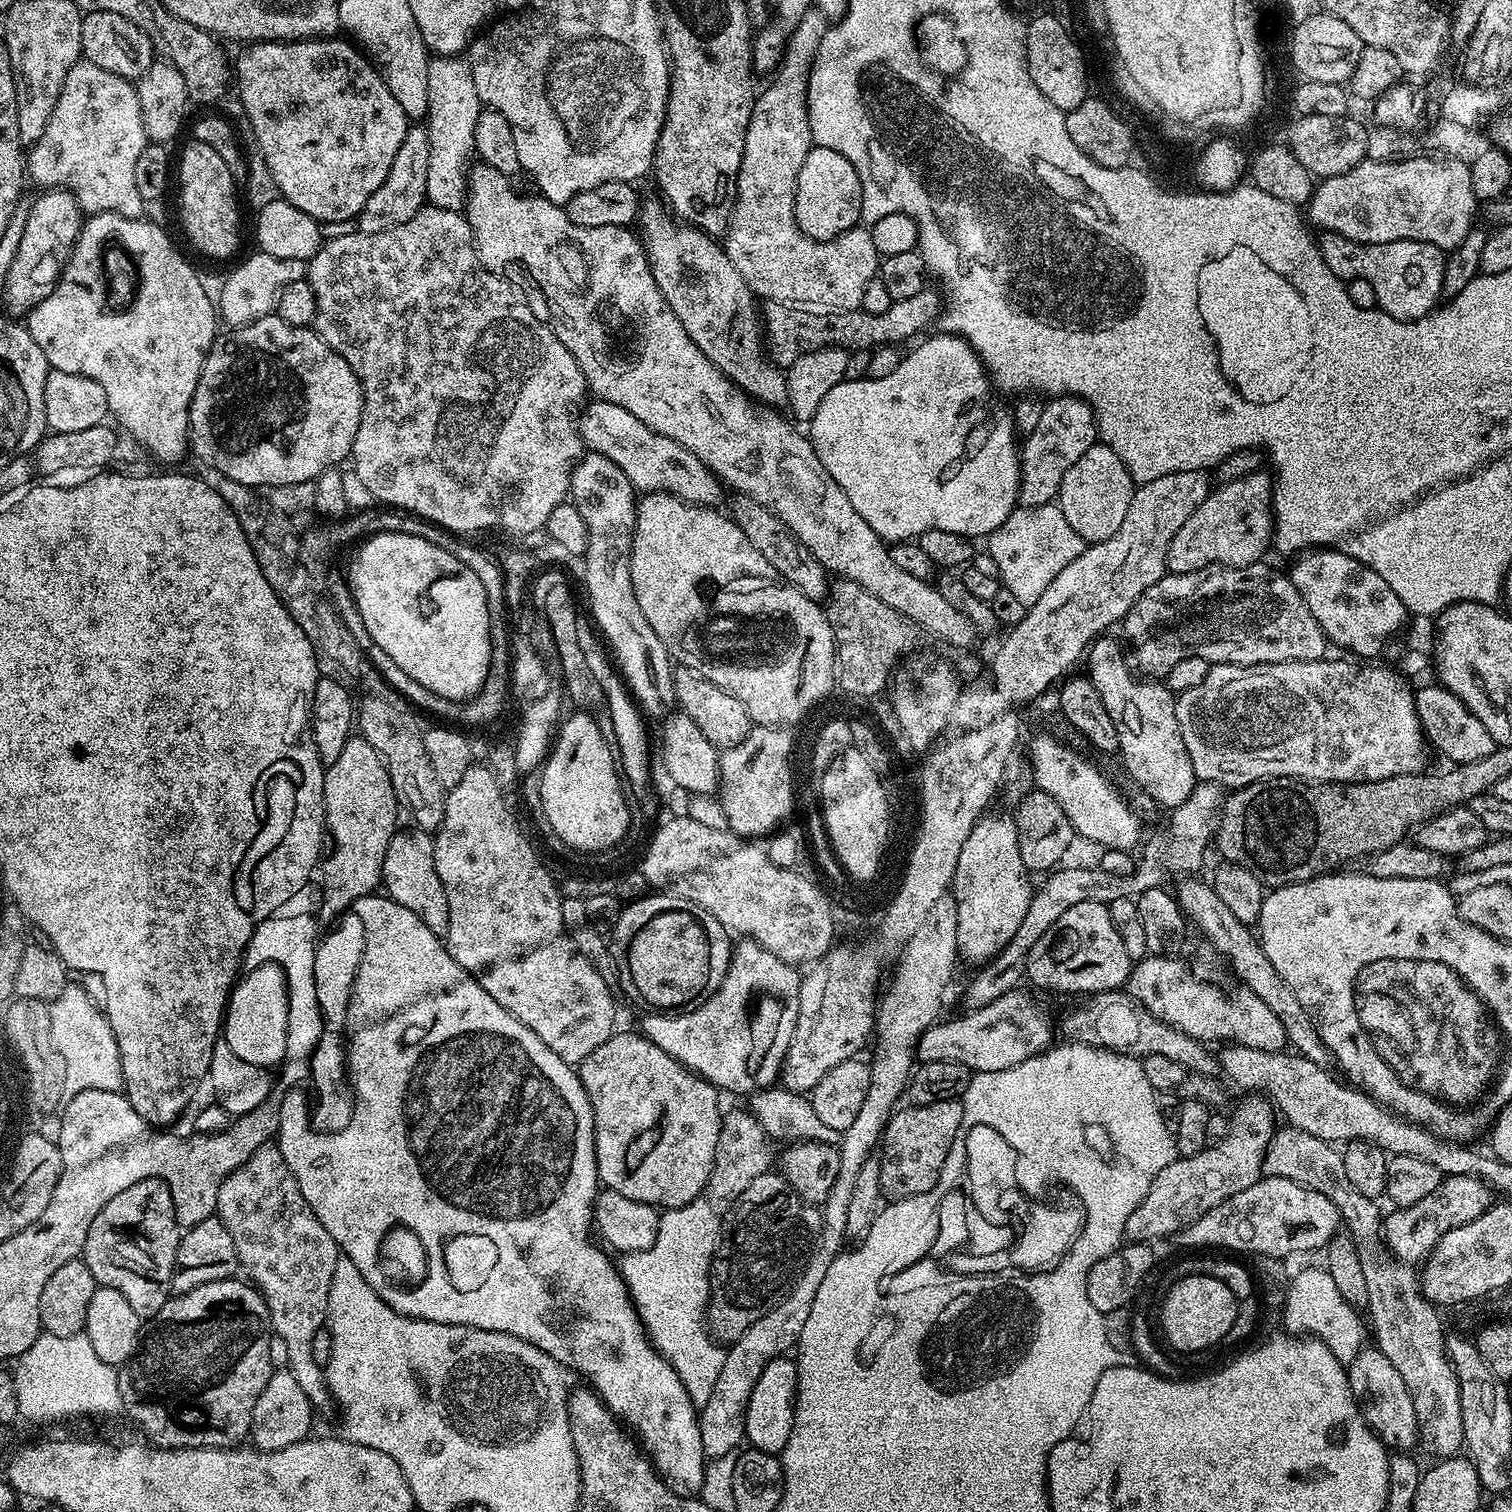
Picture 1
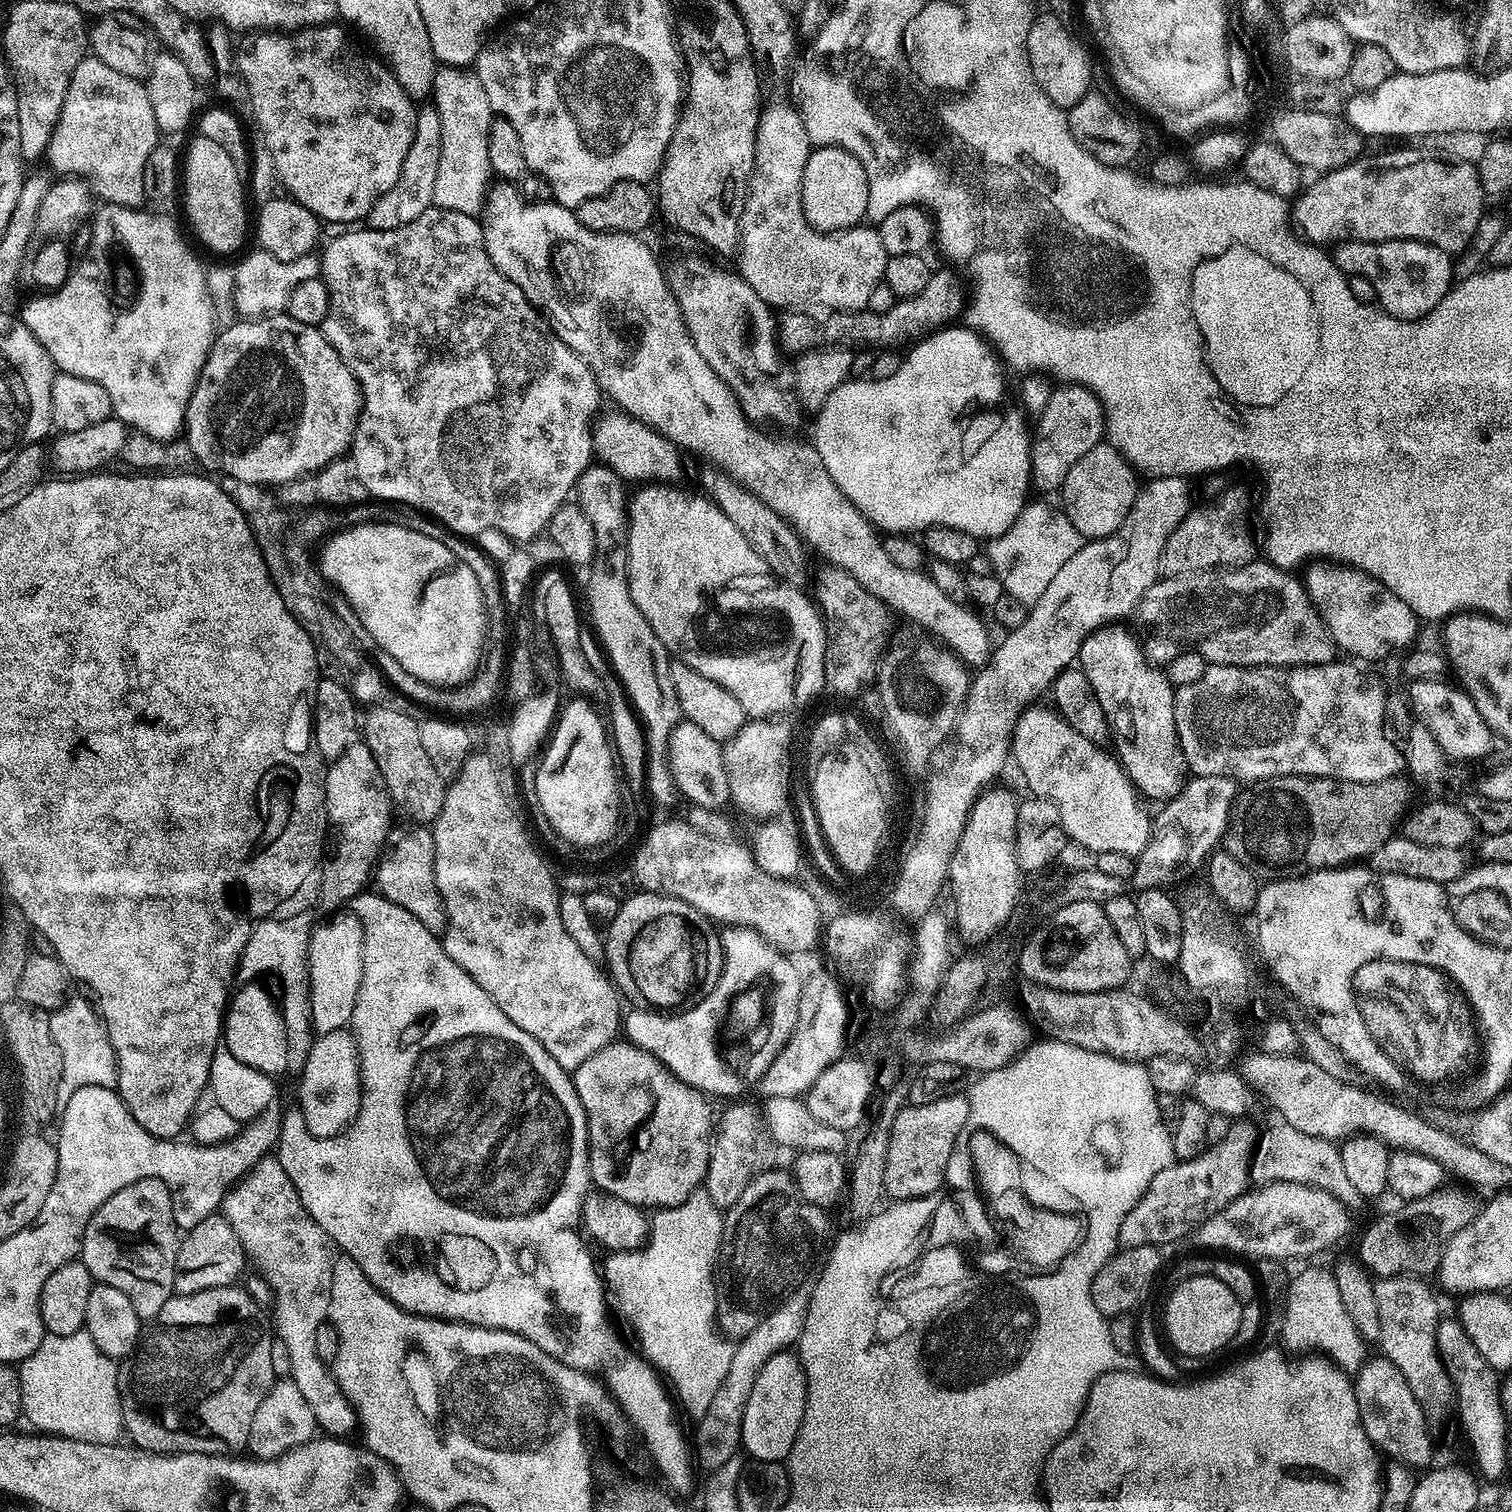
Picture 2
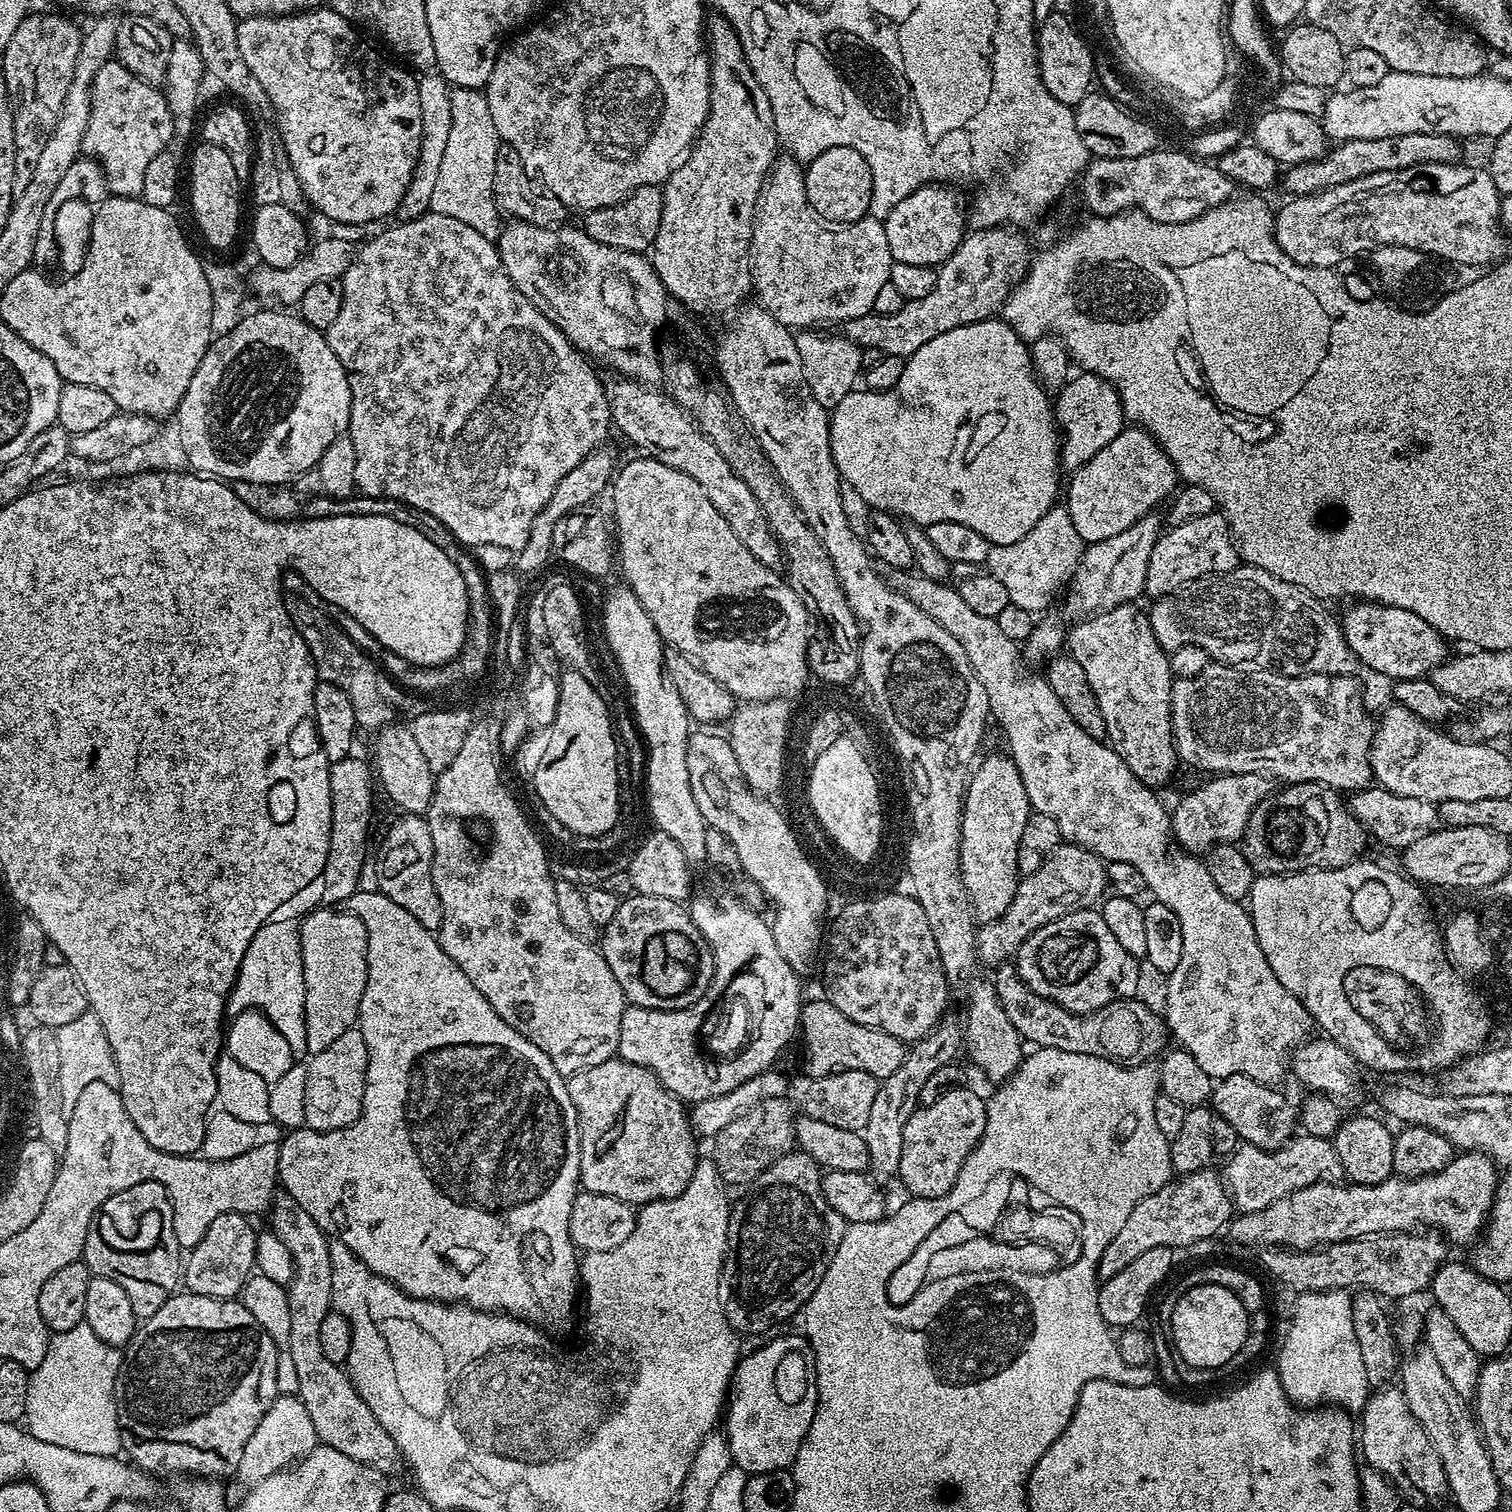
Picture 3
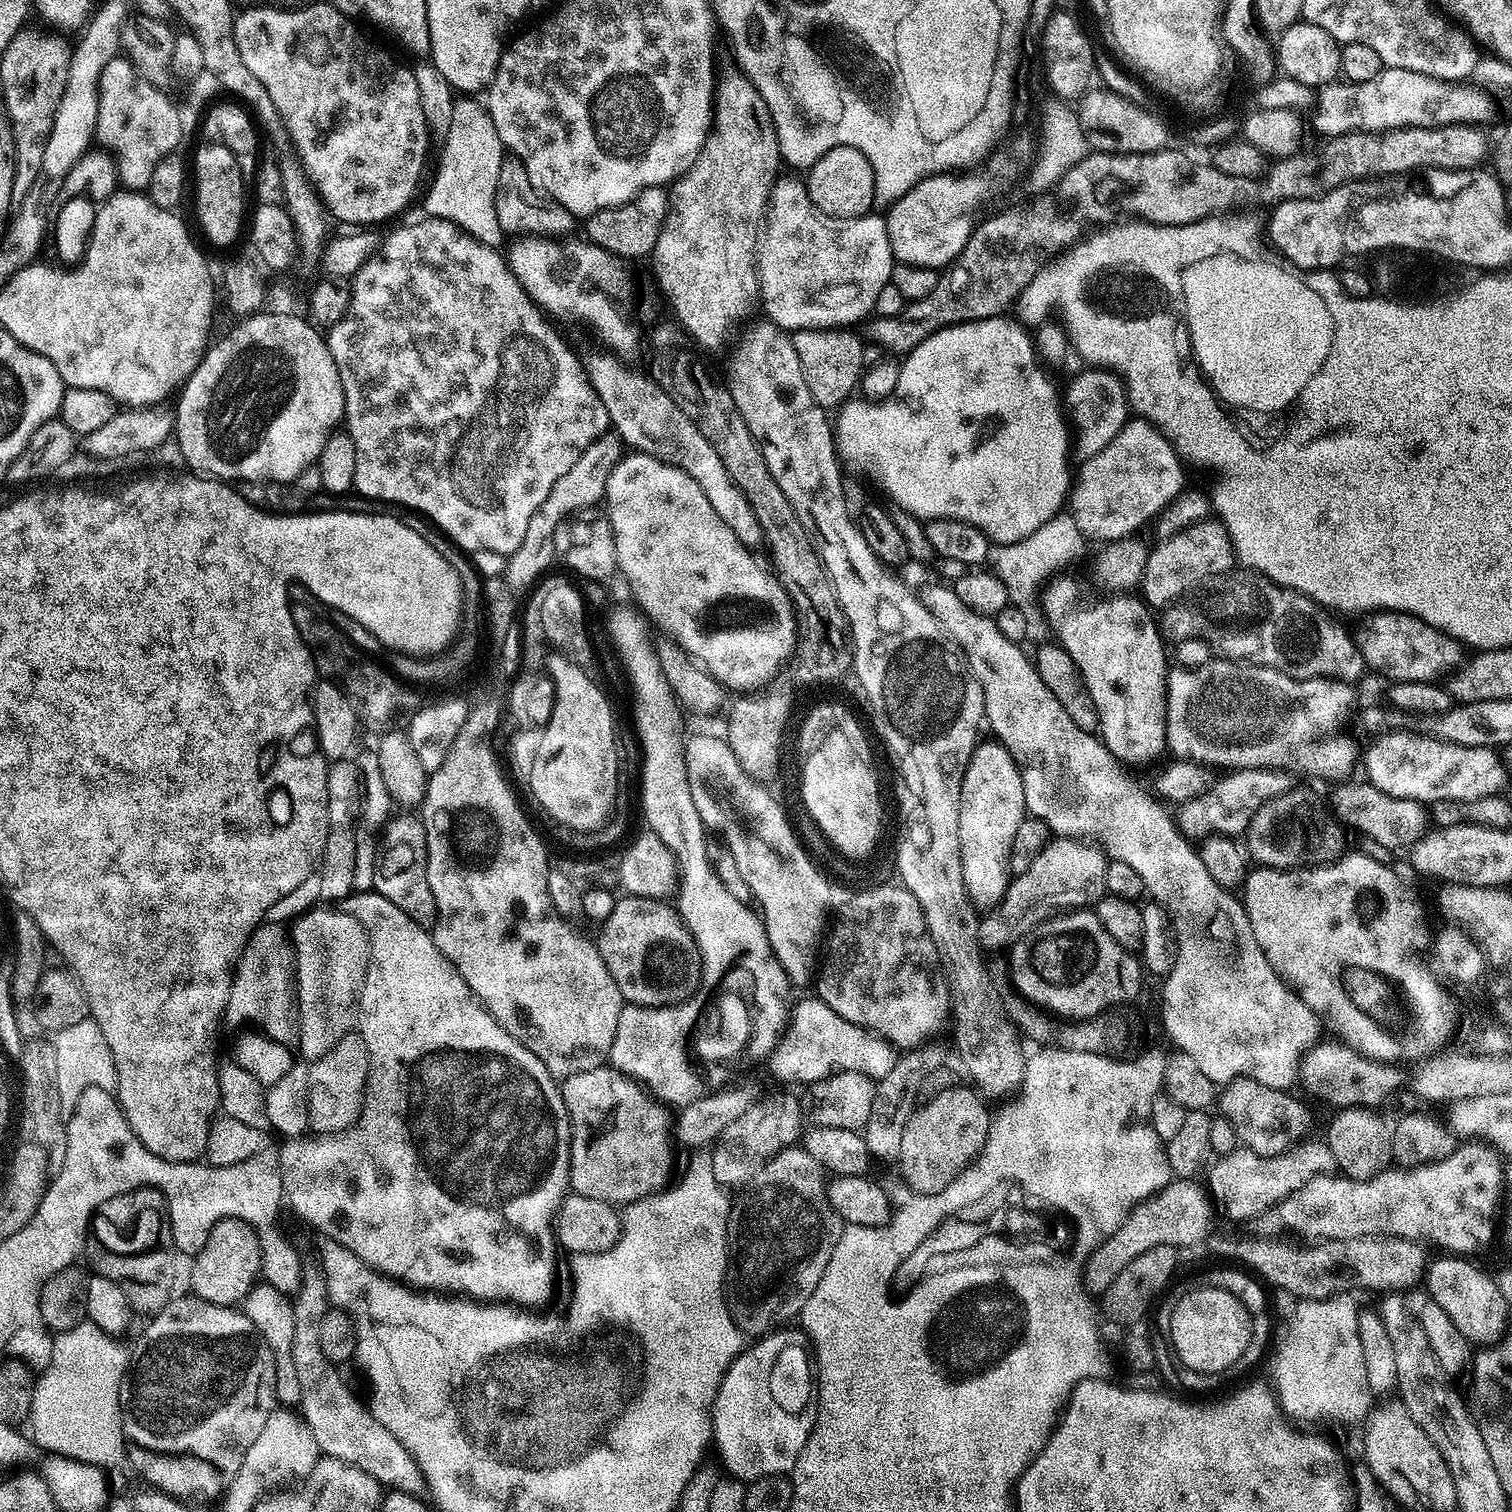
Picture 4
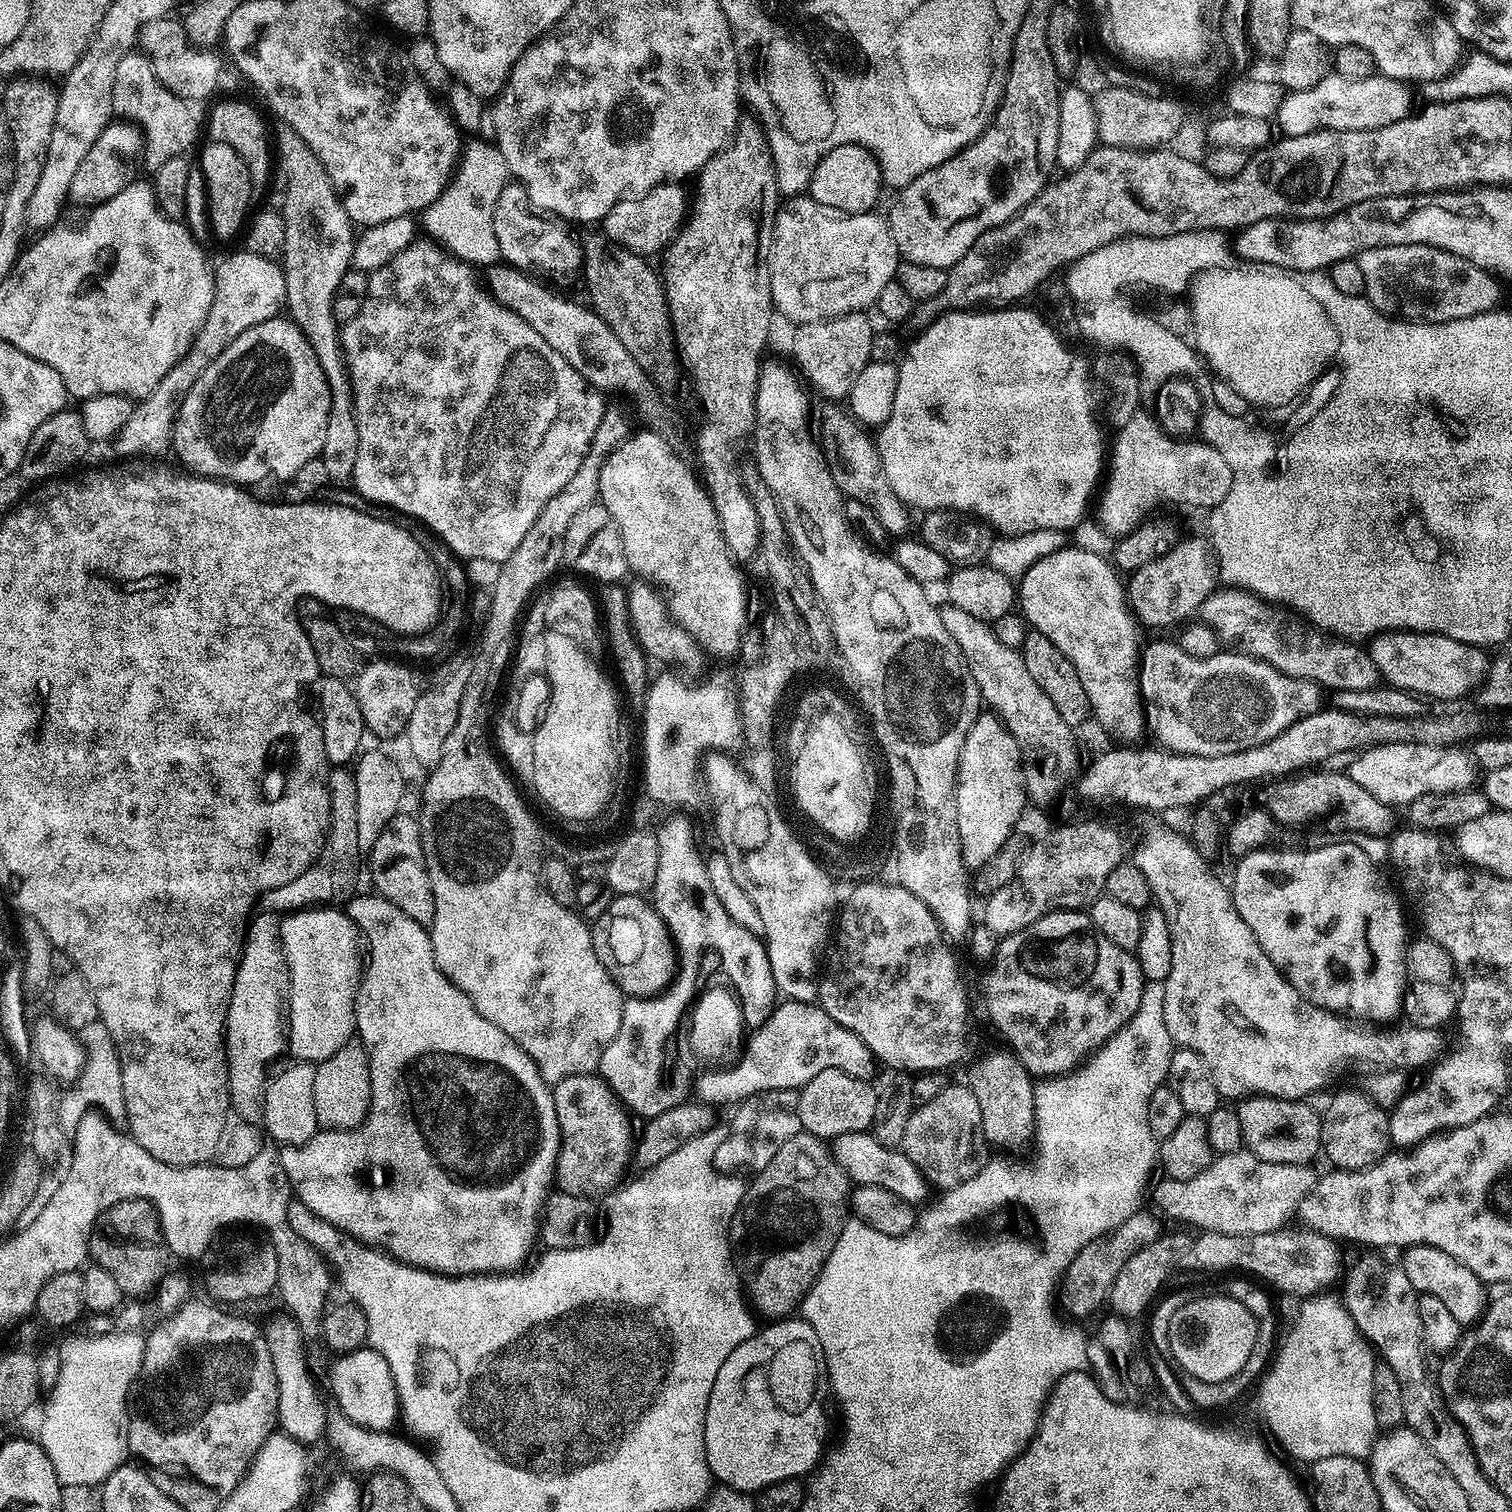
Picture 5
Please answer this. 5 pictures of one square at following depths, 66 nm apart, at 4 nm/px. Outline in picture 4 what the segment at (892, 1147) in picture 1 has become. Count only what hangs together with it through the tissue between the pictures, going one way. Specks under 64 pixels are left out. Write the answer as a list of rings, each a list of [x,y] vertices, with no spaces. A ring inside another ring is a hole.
[[[957,1086],[942,1090],[938,1098],[923,1101],[906,1122],[898,1167],[904,1180],[921,1196],[939,1196],[950,1182],[957,1180],[979,1156],[988,1141],[989,1105],[971,1087]]]

